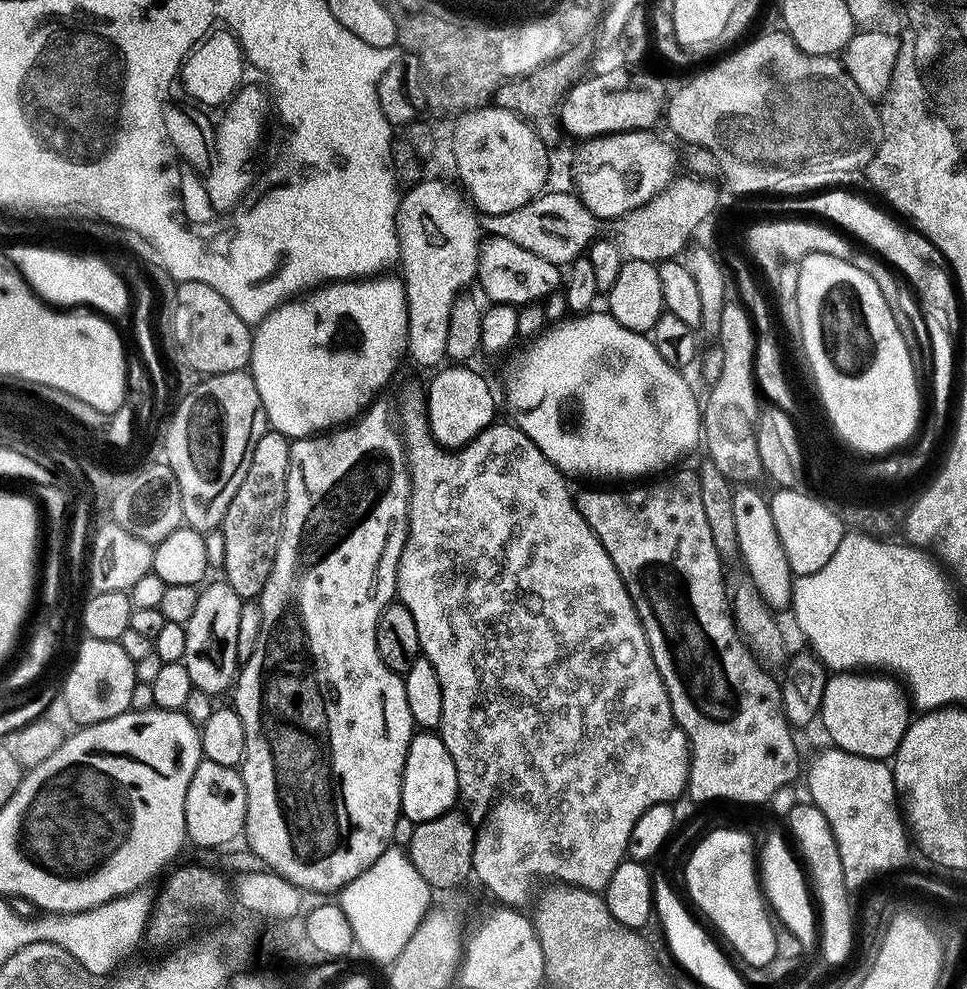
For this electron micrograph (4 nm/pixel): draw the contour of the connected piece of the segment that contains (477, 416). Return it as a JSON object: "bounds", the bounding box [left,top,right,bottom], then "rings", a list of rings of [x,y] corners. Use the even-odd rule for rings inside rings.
{"bounds":[426,362,497,450],"rings":[[[456,362],[431,373],[432,381],[426,384],[428,401],[428,429],[442,448],[455,450],[469,444],[483,428],[488,428],[497,419],[496,396],[488,380],[480,372]]]}

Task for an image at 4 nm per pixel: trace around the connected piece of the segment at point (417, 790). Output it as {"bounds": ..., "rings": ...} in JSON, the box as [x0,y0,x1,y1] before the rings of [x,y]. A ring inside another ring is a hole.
{"bounds":[400,731,459,825],"rings":[[[417,731],[412,737],[410,748],[406,750],[406,766],[402,770],[402,798],[400,799],[402,815],[412,819],[415,825],[430,822],[430,818],[438,818],[442,814],[453,811],[459,799],[458,770],[454,766],[454,758],[450,758],[450,750],[446,750],[442,738],[435,731]]]}

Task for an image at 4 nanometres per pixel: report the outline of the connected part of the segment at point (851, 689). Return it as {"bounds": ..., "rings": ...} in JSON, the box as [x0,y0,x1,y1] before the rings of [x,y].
{"bounds":[818,670,910,761],"rings":[[[857,670],[829,675],[818,720],[821,725],[824,723],[824,732],[835,747],[862,758],[887,761],[902,741],[910,721],[908,712],[910,704],[905,689],[893,677]]]}

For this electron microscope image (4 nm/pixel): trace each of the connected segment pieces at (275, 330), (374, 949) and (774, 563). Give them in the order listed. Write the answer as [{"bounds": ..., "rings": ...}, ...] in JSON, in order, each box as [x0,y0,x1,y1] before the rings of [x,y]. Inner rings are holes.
[{"bounds":[250,274,408,438],"rings":[[[377,274],[371,278],[359,280],[338,280],[330,284],[321,284],[291,300],[279,304],[276,309],[255,325],[252,334],[252,363],[250,371],[254,378],[254,386],[258,386],[258,394],[262,398],[264,413],[268,416],[269,425],[275,431],[289,438],[303,438],[323,434],[337,426],[343,426],[356,419],[369,404],[377,399],[376,391],[384,387],[388,379],[396,372],[400,364],[400,355],[405,355],[408,347],[408,307],[404,293],[404,281],[399,275]]]},{"bounds":[338,846,433,966],"rings":[[[390,846],[380,855],[378,862],[374,862],[374,866],[370,866],[362,875],[354,878],[354,882],[340,889],[338,903],[346,918],[350,918],[355,947],[361,948],[370,959],[388,966],[398,958],[398,954],[402,954],[406,942],[410,942],[414,930],[418,930],[424,916],[433,907],[432,896],[433,888],[422,878],[422,874],[418,874],[418,870],[414,870],[414,866],[408,861],[407,851]]]},{"bounds":[732,485,794,610],"rings":[[[739,485],[733,489],[732,509],[737,534],[739,563],[744,563],[748,571],[747,579],[758,590],[762,602],[773,610],[787,609],[792,603],[794,574],[790,562],[786,562],[786,552],[778,542],[778,532],[774,530],[773,515],[766,496],[762,496],[753,485]]]}]

